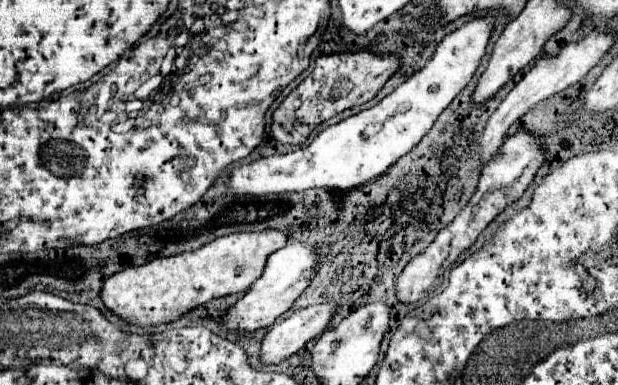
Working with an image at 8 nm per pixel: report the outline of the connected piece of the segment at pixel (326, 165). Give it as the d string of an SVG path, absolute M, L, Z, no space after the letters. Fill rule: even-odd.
M490 17L464 23L460 29L442 39L434 51L434 57L422 71L408 77L378 105L324 129L308 147L300 147L286 155L262 157L248 165L236 167L226 181L228 195L238 199L306 191L312 187L350 189L376 179L420 143L438 115L468 85L486 51L492 27Z

